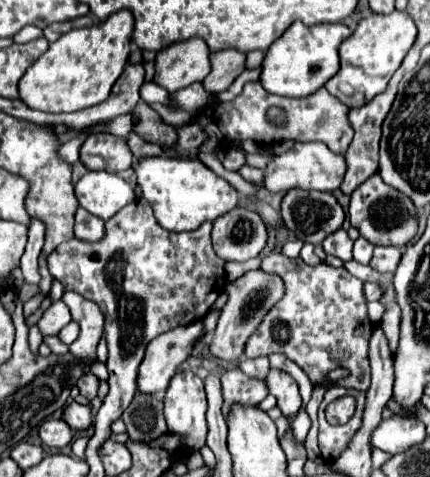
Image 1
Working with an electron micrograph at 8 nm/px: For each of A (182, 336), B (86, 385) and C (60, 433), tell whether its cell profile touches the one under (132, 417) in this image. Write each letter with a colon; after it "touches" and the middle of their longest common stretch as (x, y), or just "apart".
A: touches (149, 393)
B: apart
C: apart

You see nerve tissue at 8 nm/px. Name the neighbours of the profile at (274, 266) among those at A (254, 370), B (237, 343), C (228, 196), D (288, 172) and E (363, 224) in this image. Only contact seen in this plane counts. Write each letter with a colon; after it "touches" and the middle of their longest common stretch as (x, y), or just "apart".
A: touches (255, 357)
B: touches (269, 309)
C: apart
D: apart
E: apart

